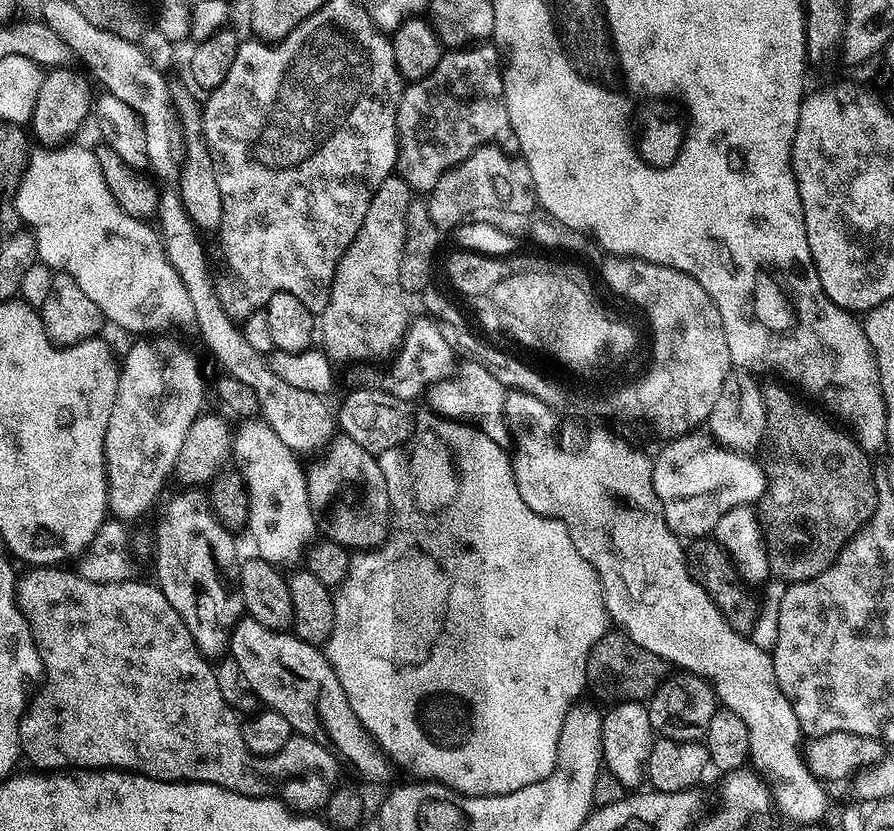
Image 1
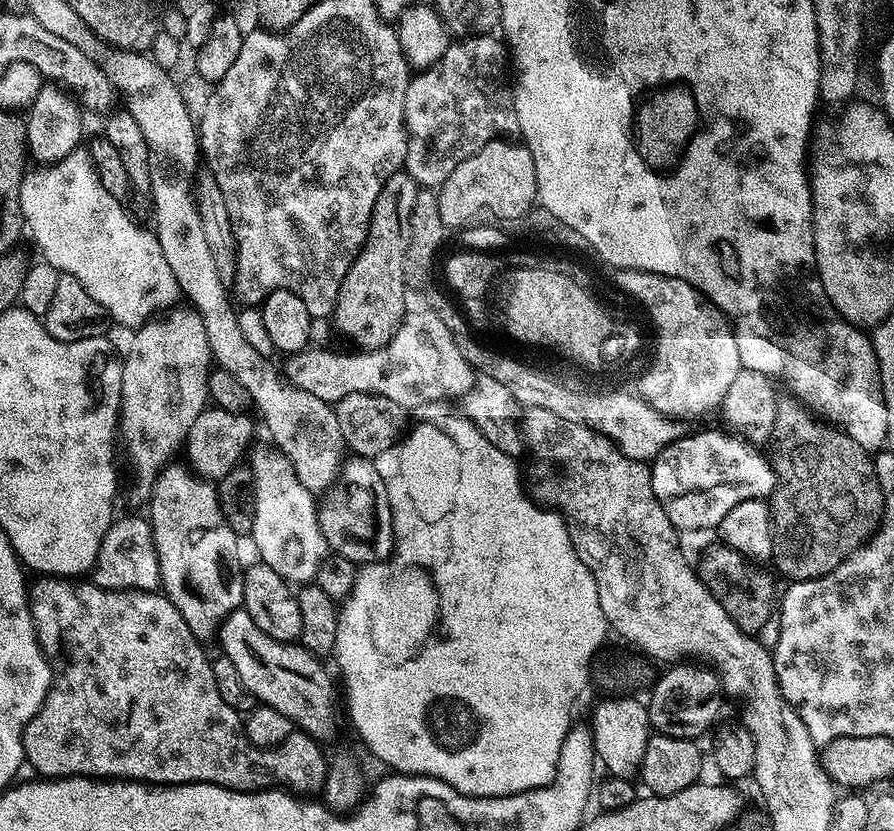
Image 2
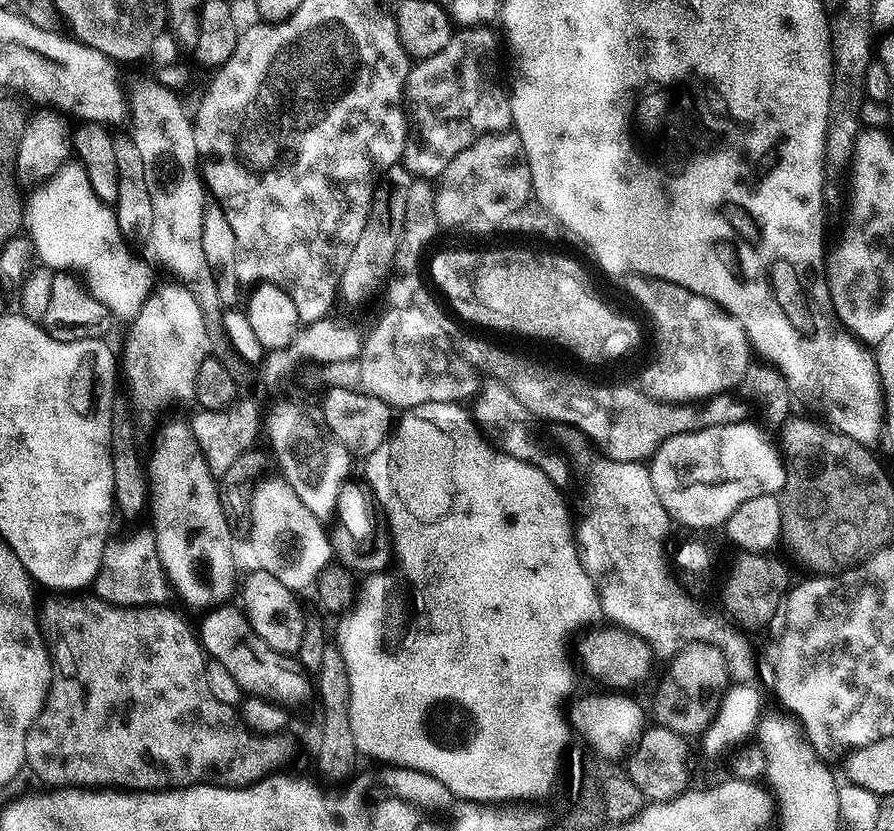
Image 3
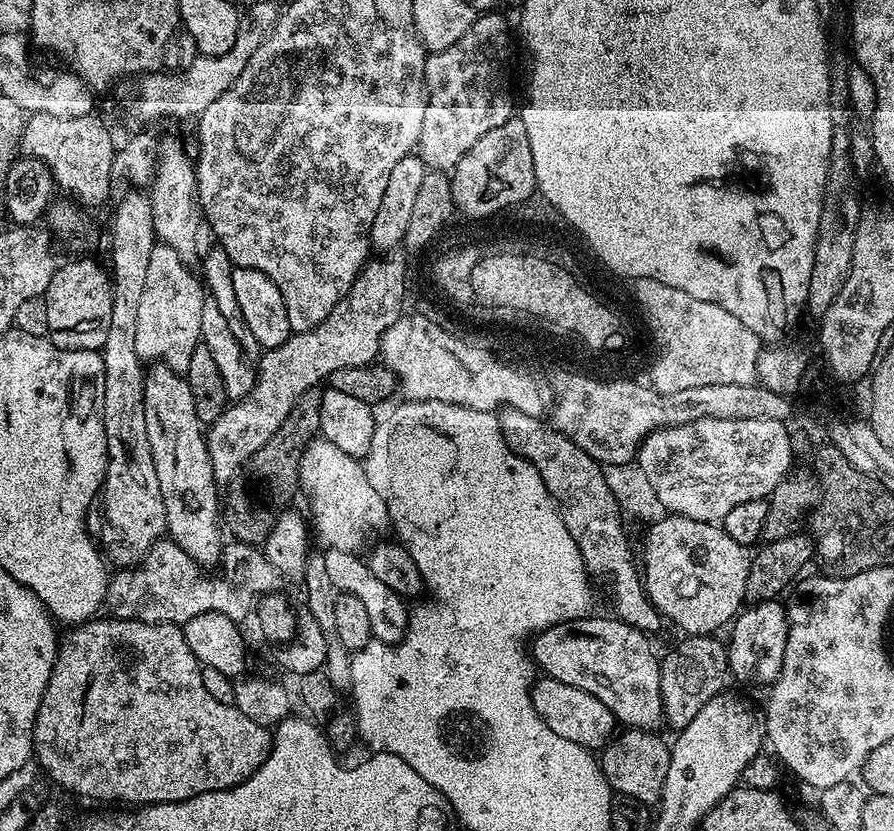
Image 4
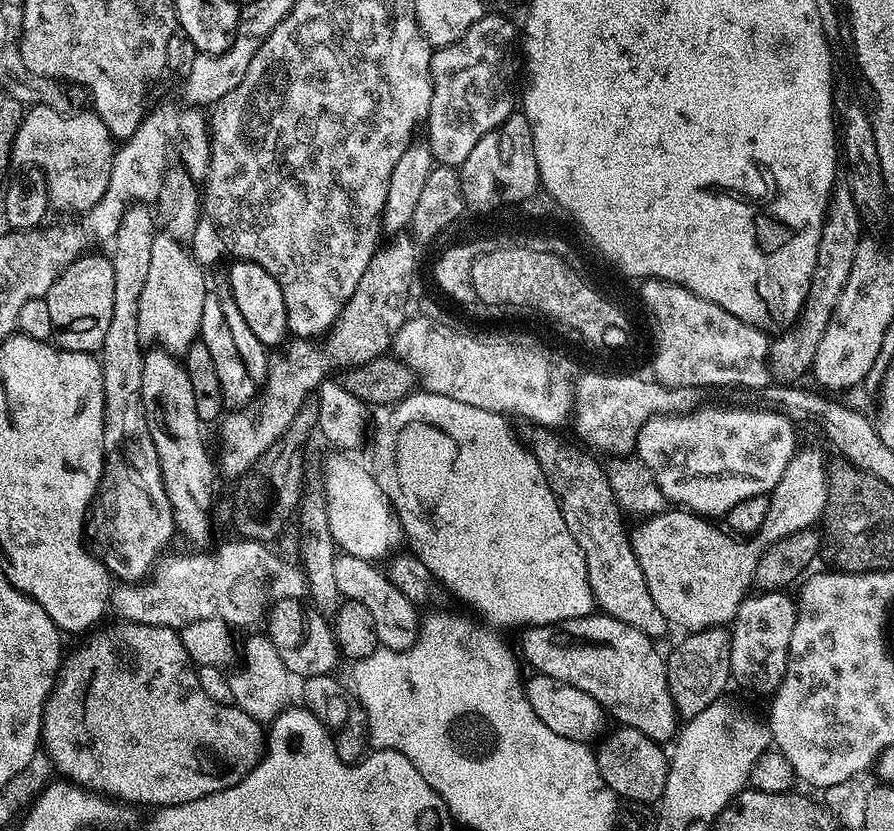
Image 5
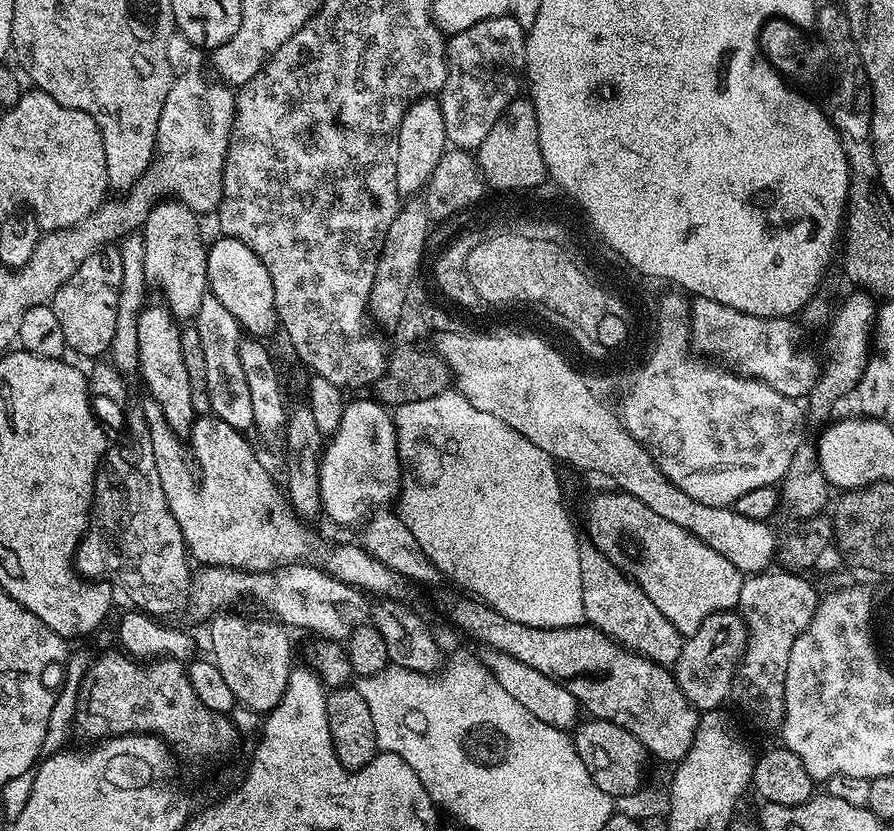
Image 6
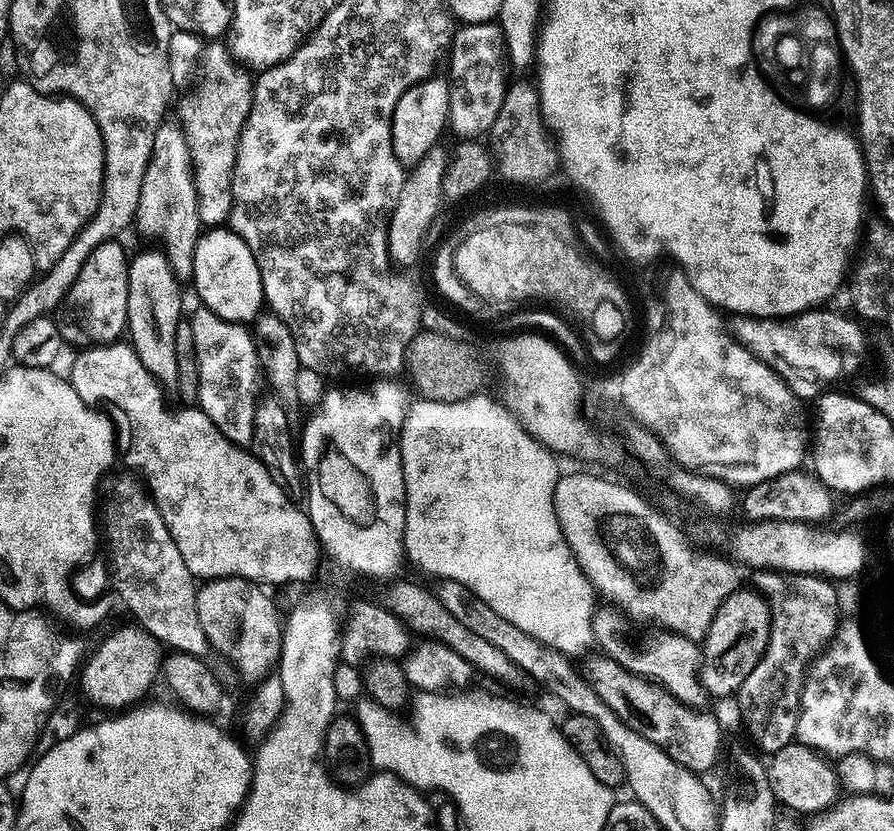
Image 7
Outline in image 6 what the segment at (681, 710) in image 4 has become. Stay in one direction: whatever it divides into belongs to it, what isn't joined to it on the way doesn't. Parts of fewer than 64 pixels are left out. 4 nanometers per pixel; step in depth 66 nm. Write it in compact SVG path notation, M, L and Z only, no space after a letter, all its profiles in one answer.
M739 611L716 612L694 633L687 637L674 665L676 684L684 697L697 710L716 710L724 699L732 696L732 681L744 658L748 645L748 627Z

